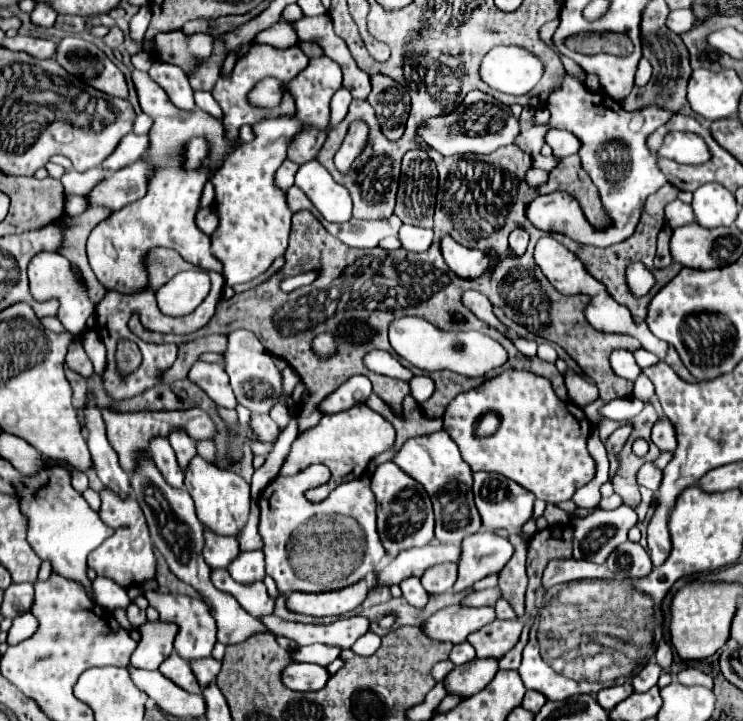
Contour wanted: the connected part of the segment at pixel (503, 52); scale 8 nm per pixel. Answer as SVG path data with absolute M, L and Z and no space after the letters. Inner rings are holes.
M517 45L492 48L480 66L480 76L490 88L515 96L529 93L543 74L542 60Z

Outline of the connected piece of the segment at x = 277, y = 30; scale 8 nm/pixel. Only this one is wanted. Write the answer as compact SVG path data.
M282 20L278 26L268 28L268 30L260 32L260 34L256 34L256 38L252 42L254 44L264 42L264 44L270 44L270 46L290 46L292 42L298 42L298 38L296 38L294 30L290 28L290 24Z

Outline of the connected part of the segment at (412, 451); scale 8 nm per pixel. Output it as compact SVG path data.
M446 430L412 438L394 456L394 464L398 464L406 474L416 478L430 494L436 514L436 538L440 542L460 544L466 536L476 534L482 528L482 520L472 494L472 470L462 460L456 442L448 436Z

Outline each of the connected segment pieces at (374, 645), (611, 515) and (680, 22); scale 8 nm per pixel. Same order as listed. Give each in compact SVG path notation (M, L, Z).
M366 632L362 638L354 642L350 650L358 656L372 656L378 650L378 646L380 646L380 636L376 636L374 632Z
M622 504L614 510L594 510L584 518L572 518L574 558L604 564L614 546L626 542L628 530L636 526L636 512Z
M674 10L674 12L670 12L670 16L666 20L666 26L670 30L674 30L676 34L688 32L694 24L696 24L696 18L694 18L692 10Z

